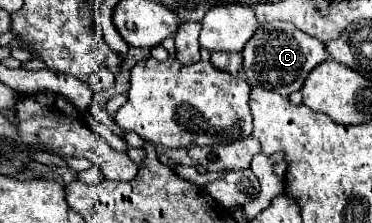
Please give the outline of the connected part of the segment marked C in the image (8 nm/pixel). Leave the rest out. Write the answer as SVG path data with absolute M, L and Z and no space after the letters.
M269 22L267 26L259 26L255 34L249 38L247 46L241 50L243 54L243 72L251 86L259 84L267 90L275 90L283 96L299 90L307 78L307 74L321 62L329 58L323 42L311 38L309 34L299 32L291 22Z

